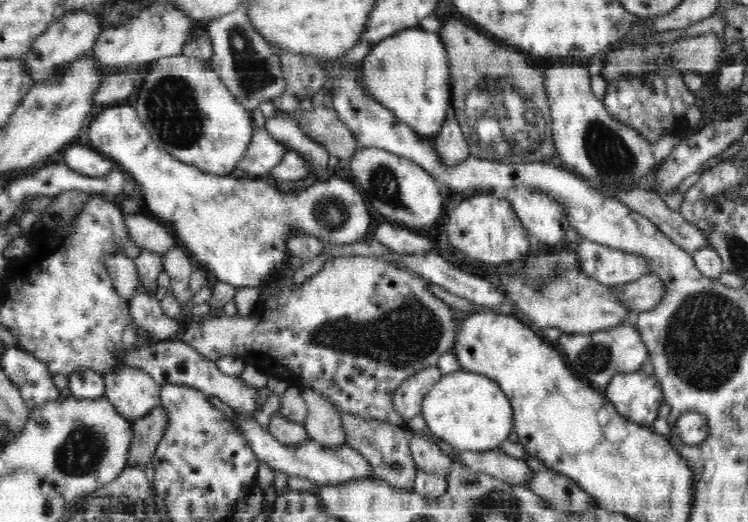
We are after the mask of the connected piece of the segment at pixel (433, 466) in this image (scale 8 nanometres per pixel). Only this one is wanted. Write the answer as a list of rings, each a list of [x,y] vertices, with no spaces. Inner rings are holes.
[[[414,435],[409,448],[418,469],[441,477],[446,477],[451,472],[451,458],[442,453],[438,444],[429,436]]]

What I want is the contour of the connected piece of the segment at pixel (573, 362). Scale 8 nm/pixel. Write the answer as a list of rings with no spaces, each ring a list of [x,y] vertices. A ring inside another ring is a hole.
[[[633,322],[593,333],[563,333],[556,344],[566,355],[570,371],[578,374],[582,381],[590,382],[594,389],[604,390],[616,374],[638,372],[643,362],[649,358],[649,350]]]

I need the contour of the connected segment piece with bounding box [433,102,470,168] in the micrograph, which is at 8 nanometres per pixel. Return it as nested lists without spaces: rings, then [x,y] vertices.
[[[451,102],[449,104],[448,117],[446,117],[444,125],[441,126],[440,133],[437,134],[433,144],[447,168],[452,168],[452,165],[463,161],[470,155],[469,144],[458,124]]]

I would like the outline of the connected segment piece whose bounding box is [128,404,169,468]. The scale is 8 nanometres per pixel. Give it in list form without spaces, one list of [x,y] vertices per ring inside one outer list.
[[[158,404],[158,408],[154,408],[152,412],[148,412],[138,422],[133,423],[133,440],[128,454],[128,465],[138,464],[145,468],[155,456],[168,422],[166,410]]]

